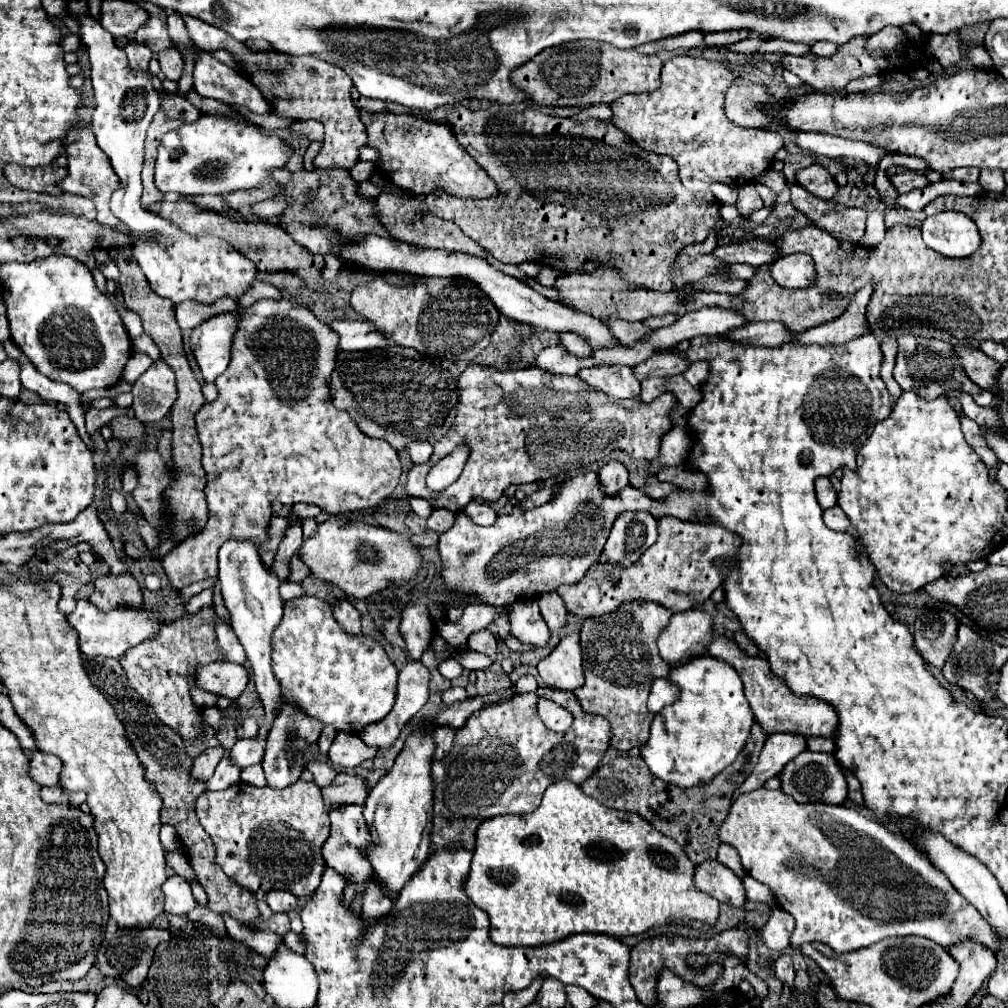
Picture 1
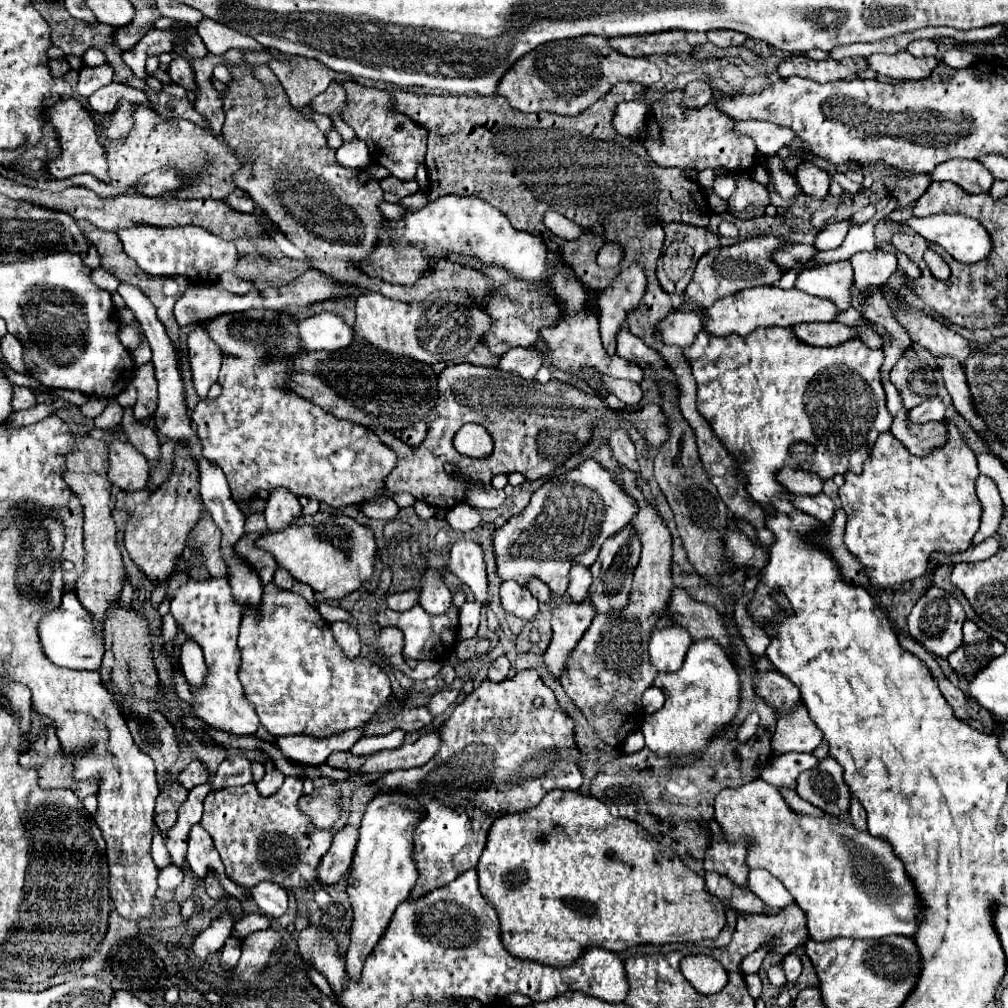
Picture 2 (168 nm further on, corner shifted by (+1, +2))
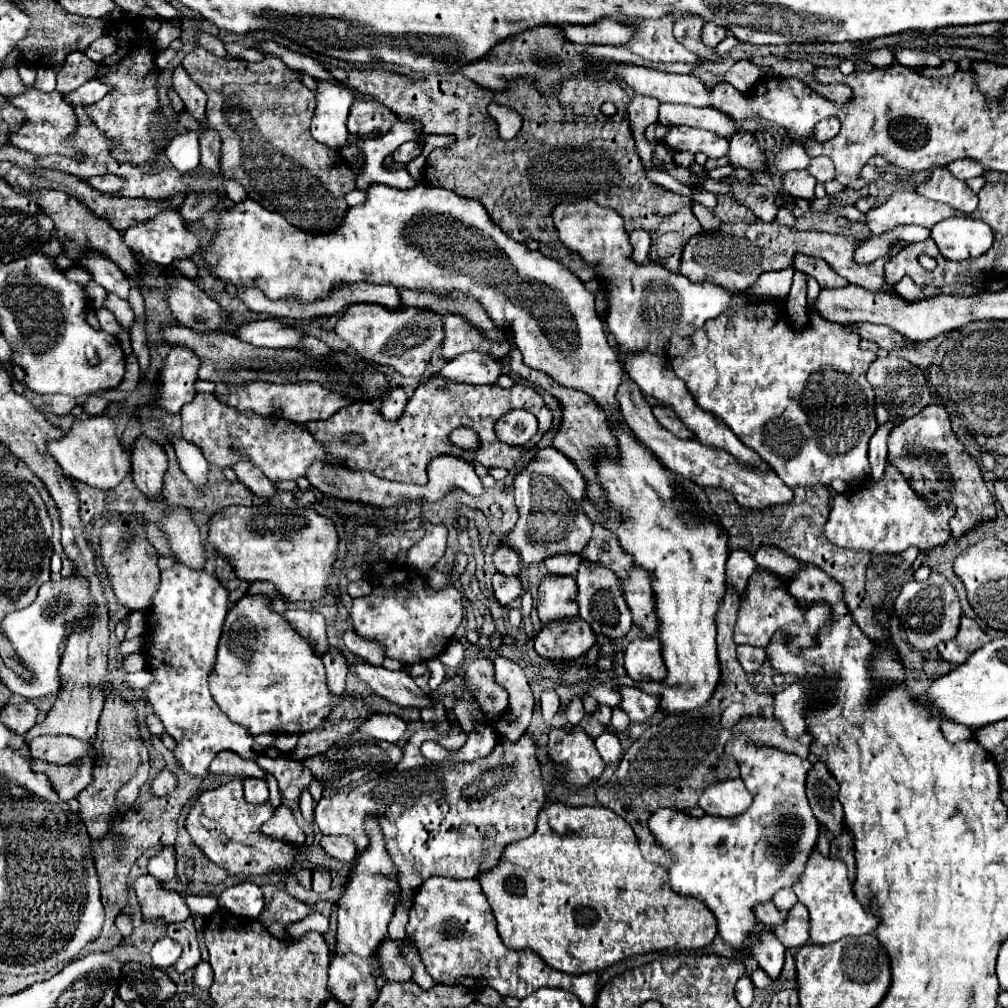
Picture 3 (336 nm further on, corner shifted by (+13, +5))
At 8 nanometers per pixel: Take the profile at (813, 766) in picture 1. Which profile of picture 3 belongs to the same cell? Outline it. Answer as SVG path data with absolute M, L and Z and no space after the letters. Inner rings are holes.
M819 761L807 775L807 797L817 821L827 827L835 837L843 831L843 809L837 799L839 785L829 769ZM815 787L815 795L813 795Z

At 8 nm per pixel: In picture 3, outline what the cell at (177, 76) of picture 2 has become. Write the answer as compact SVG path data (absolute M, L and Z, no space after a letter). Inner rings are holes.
M177 67L173 71L173 89L177 91L177 95L183 99L185 103L185 111L189 115L195 117L197 123L205 121L205 105L207 105L207 95L199 89L199 85L195 85L189 75Z

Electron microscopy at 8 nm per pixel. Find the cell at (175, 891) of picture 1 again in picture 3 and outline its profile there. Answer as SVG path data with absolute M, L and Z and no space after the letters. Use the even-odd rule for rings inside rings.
M163 847L159 853L155 853L149 859L149 867L147 869L161 883L169 883L175 877L175 863L177 863L175 847Z

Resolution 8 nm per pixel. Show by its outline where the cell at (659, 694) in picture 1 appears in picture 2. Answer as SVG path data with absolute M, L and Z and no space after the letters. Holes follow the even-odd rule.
M651 686L651 688L645 690L645 694L643 694L643 710L647 714L653 714L653 712L661 710L663 704L665 704L665 694L663 694L661 688Z

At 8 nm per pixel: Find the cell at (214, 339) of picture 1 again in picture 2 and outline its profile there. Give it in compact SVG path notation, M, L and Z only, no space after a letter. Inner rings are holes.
M199 324L187 338L189 344L189 362L193 372L193 382L199 398L205 398L209 388L217 382L217 374L221 368L223 352L221 348L207 336L203 324Z

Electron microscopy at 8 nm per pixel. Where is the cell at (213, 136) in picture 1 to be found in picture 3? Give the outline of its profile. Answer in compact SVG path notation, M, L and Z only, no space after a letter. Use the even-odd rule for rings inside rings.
M101 175L101 177L91 177L87 179L87 183L99 191L99 193L115 193L123 187L123 179L115 177L115 175Z

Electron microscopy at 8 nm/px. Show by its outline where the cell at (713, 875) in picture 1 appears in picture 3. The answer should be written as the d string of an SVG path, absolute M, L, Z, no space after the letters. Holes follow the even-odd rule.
M765 903L765 905L757 905L755 907L755 915L761 923L765 923L767 927L777 927L777 925L783 925L785 921L785 915L773 905L773 903Z

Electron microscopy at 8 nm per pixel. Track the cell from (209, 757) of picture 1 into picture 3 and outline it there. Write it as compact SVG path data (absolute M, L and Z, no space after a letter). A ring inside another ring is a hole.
M163 769L163 771L153 779L153 783L151 783L151 793L153 793L155 797L165 797L165 795L171 793L175 787L177 787L175 775L173 775L171 771Z

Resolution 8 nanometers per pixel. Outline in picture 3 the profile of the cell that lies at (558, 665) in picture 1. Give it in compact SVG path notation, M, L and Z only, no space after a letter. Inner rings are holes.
M543 577L537 591L539 619L545 623L565 615L577 615L579 605L573 597L577 597L575 577Z

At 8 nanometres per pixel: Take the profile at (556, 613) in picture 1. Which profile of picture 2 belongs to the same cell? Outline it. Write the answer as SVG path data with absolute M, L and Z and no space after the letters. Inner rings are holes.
M531 580L529 584L527 584L527 588L531 590L531 594L539 600L539 602L543 602L543 604L549 604L551 602L551 598L553 598L553 594L551 594L551 590L541 582L541 580Z

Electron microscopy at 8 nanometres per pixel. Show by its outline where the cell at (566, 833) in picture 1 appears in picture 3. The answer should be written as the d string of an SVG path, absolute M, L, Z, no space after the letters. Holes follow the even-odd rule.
M561 803L549 805L547 809L539 813L537 831L531 837L517 841L515 845L509 845L503 851L499 865L489 871L483 871L483 875L479 875L479 881L491 905L491 911L497 919L497 929L499 929L503 943L509 949L529 949L531 947L535 953L539 953L545 959L547 965L551 965L557 971L571 973L571 975L583 975L581 971L585 963L587 963L587 973L603 973L603 969L609 969L611 965L621 963L633 955L643 955L643 953L663 951L663 949L701 949L709 945L717 935L717 921L715 921L715 915L707 909L707 905L703 905L699 899L681 897L673 893L669 887L667 871L661 865L655 865L643 859L631 825L623 817L615 815L611 809L605 809L605 807L565 807Z

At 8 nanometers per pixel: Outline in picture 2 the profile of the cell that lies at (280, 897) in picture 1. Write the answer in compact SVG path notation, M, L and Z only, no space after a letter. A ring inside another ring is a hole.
M261 882L251 890L251 896L259 906L261 914L269 918L279 918L287 910L287 890L281 888L279 884Z

